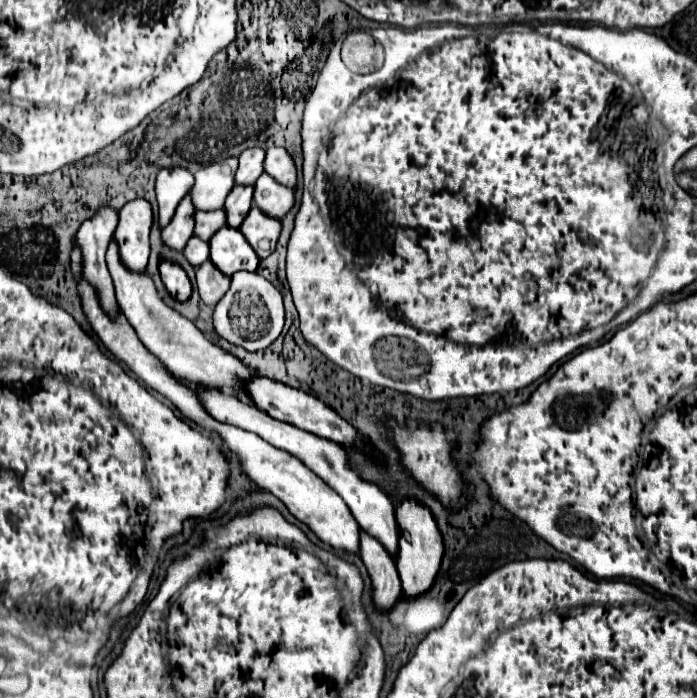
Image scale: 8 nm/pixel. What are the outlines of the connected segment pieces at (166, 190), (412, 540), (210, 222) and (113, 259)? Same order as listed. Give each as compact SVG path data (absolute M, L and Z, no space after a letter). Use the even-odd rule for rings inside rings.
M164 168L156 178L156 200L158 200L158 226L164 228L174 216L176 206L188 194L194 176L184 168Z
M404 500L396 508L396 518L398 518L398 528L400 528L400 550L396 558L396 568L402 580L402 596L416 598L428 592L434 584L434 578L440 570L444 546L442 546L442 536L438 532L438 526L434 522L434 516L430 514L428 508L420 506L414 500Z
M220 208L220 210L212 210L212 212L196 212L194 222L196 222L194 236L208 242L212 238L212 234L216 234L224 226L224 210Z
M110 242L110 248L106 252L106 266L114 282L116 290L116 300L126 316L126 320L132 324L136 330L140 342L170 370L176 372L178 376L192 376L192 380L204 380L204 384L216 384L222 392L232 392L240 396L240 386L234 384L234 380L244 380L244 376L256 376L254 370L246 368L238 358L232 354L224 352L216 344L204 338L204 334L194 326L194 322L186 320L172 308L168 308L156 294L156 288L152 284L152 278L142 272L136 276L136 272L128 272L120 264L120 254L116 252L116 242Z

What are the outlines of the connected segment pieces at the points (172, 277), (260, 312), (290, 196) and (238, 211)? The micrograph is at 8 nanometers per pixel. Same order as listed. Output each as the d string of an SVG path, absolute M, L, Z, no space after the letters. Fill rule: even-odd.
M162 260L160 262L160 276L162 276L164 288L168 290L168 294L174 300L186 302L190 298L190 292L192 292L190 280L188 280L186 272L178 264L172 264L168 260Z
M256 272L232 274L232 284L226 296L214 308L214 330L220 338L234 346L242 346L248 352L268 348L282 332L284 326L284 304L282 294Z
M260 176L254 184L254 204L270 218L280 220L294 204L294 192L290 188L282 188L276 180L268 176Z
M234 186L226 198L226 226L240 228L240 220L248 214L252 206L252 186Z

